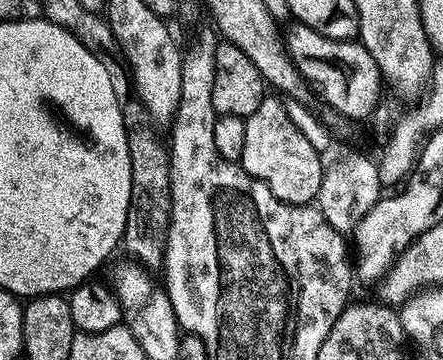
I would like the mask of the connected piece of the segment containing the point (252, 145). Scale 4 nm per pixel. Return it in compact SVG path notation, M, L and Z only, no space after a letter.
M266 95L263 103L245 118L247 140L243 143L240 166L256 181L267 183L267 187L279 200L288 205L307 205L316 202L321 186L323 157L307 143L303 131L291 123L285 101L277 95Z

